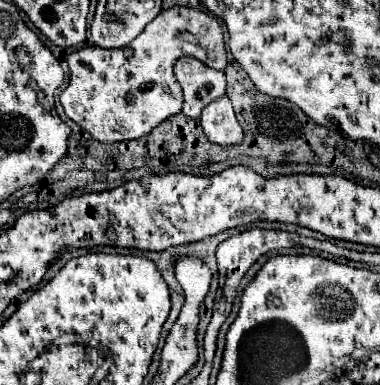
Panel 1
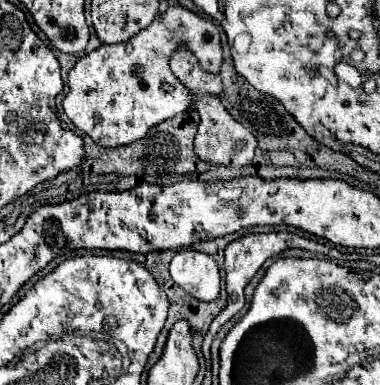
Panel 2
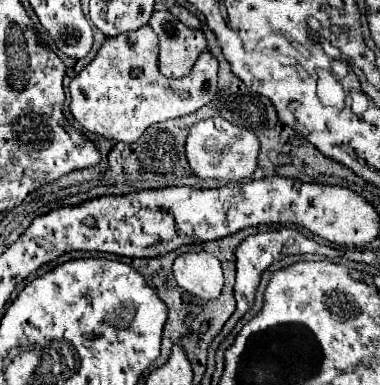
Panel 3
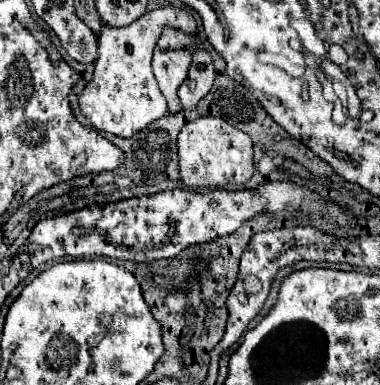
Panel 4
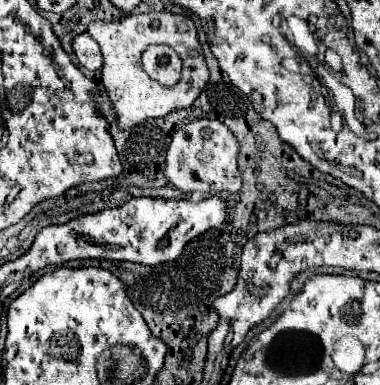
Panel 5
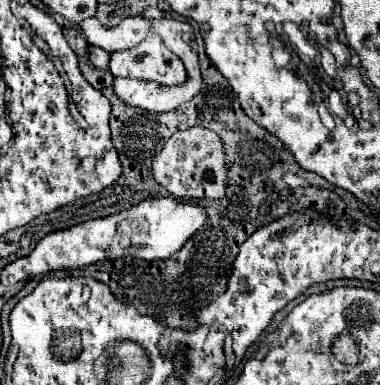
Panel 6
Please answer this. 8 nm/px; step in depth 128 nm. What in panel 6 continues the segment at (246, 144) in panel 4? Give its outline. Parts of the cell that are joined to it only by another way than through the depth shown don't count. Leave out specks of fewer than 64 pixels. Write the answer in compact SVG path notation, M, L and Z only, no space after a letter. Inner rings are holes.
M190 128L186 132L176 132L166 140L166 150L160 150L160 156L152 160L154 180L166 188L174 198L222 198L226 188L226 168L224 168L224 146L216 132L208 128Z

